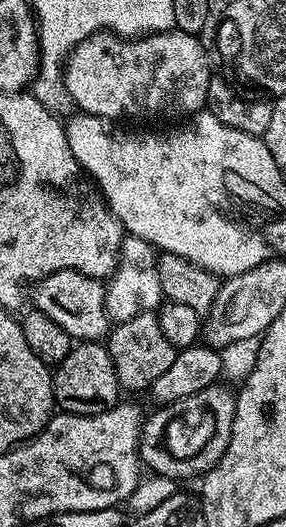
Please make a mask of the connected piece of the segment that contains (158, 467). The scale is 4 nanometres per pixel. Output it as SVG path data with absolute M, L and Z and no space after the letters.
M216 385L214 387L207 387L201 393L197 393L195 398L186 400L185 407L188 407L188 412L195 413L200 409L206 409L210 416L215 419L215 428L213 429L212 436L209 437L208 444L196 456L189 457L188 459L178 459L173 453L167 451L164 443L166 425L173 418L172 412L167 412L170 411L167 409L155 409L159 411L153 412L152 415L148 414L141 428L141 438L139 441L139 454L146 470L157 475L164 475L176 481L191 479L194 475L202 477L207 472L213 470L217 465L217 461L221 461L221 457L231 440L236 396L234 390L226 391L223 385Z

